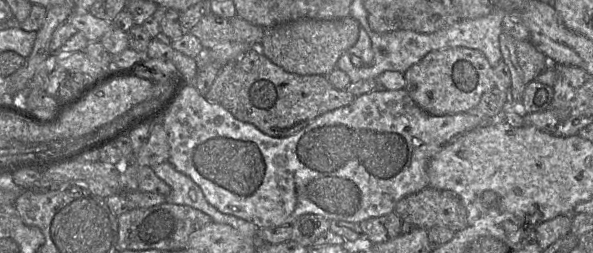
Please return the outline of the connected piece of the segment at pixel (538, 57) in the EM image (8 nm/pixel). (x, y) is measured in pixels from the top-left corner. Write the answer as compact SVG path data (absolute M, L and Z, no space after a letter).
M502 32L499 45L502 60L511 74L509 97L516 108L519 106L526 86L552 64L530 40L517 40Z

